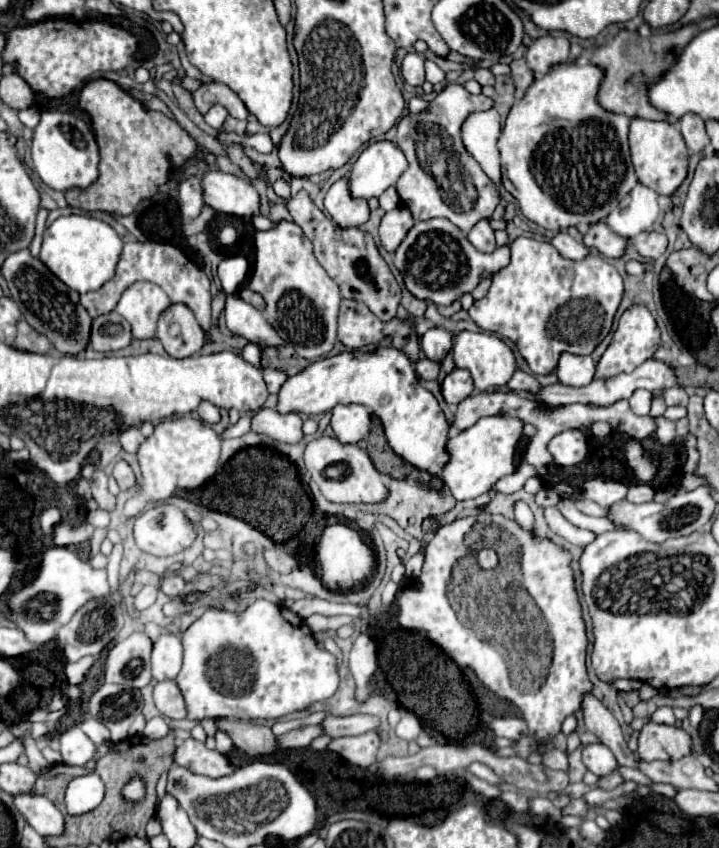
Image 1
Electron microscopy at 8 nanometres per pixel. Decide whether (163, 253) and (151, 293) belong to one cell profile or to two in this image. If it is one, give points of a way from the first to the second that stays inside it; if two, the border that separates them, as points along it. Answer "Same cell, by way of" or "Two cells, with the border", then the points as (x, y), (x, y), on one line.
Two cells, with the border (115, 309), (121, 294), (131, 284), (138, 281), (149, 281), (157, 284), (171, 299), (172, 303)

